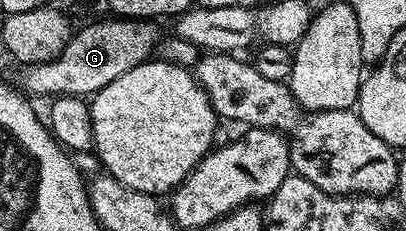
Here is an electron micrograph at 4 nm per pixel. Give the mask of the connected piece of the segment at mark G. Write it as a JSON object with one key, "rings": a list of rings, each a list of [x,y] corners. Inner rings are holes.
{"rings":[[[108,17],[103,23],[89,23],[72,32],[68,45],[46,63],[31,63],[20,68],[19,87],[26,96],[79,95],[92,97],[99,89],[111,85],[115,77],[123,77],[127,69],[146,62],[156,52],[159,42],[158,24],[153,21]]]}

